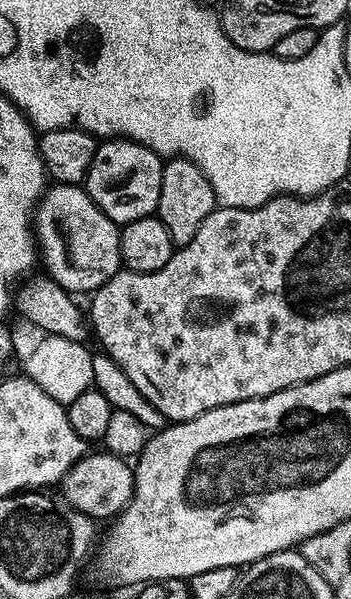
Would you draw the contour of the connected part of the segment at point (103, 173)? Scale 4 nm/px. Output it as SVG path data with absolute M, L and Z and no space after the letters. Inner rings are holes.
M105 139L98 144L95 151L95 159L91 163L88 175L85 177L83 188L88 193L90 199L118 227L124 227L130 225L135 219L143 219L144 217L156 214L157 204L159 203L162 168L162 158L155 150L147 148L146 145L140 145L137 141L128 139Z

